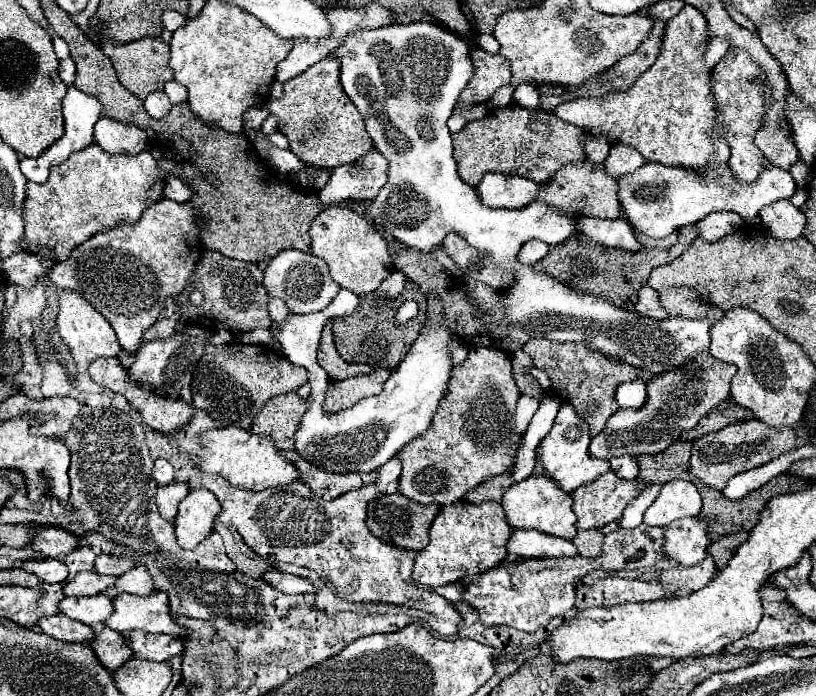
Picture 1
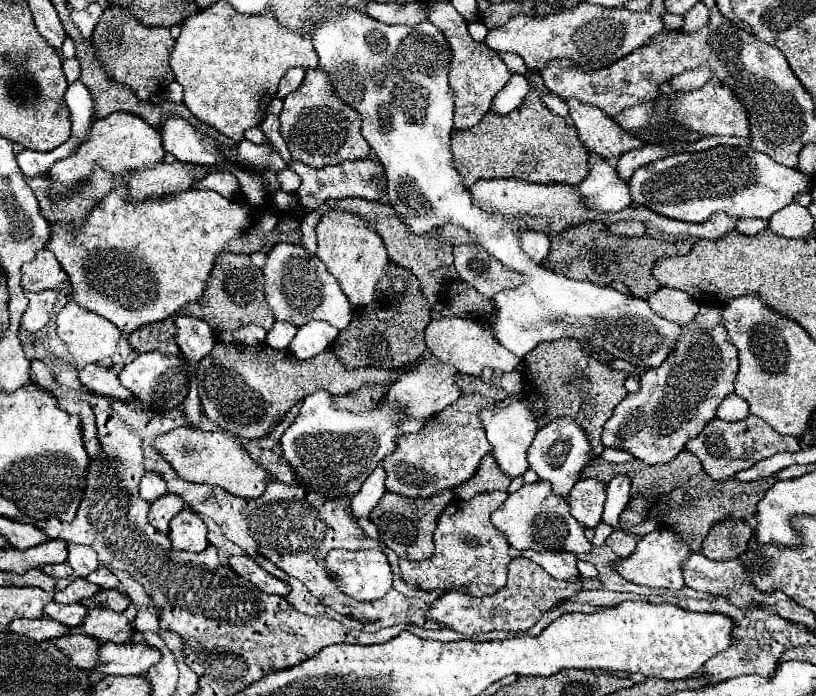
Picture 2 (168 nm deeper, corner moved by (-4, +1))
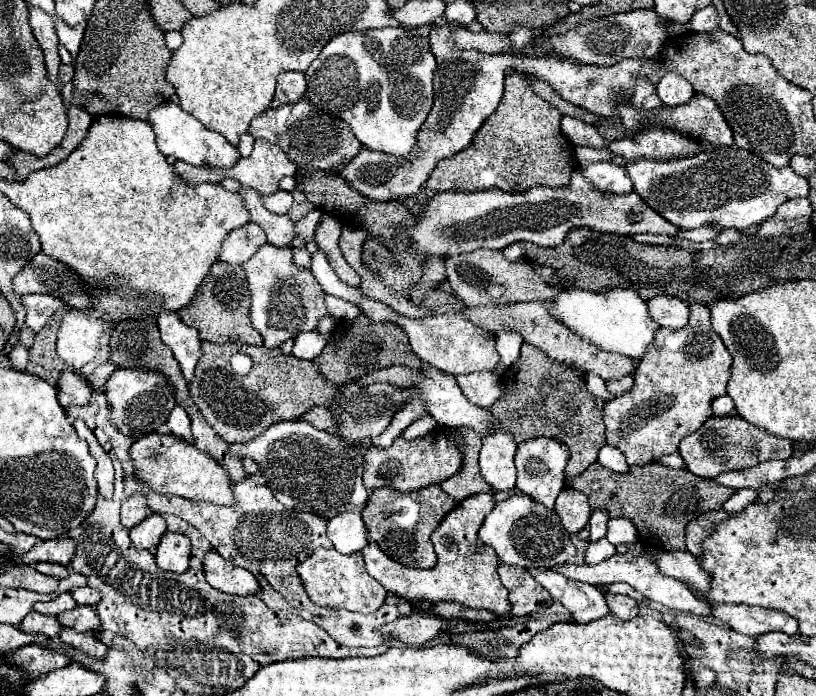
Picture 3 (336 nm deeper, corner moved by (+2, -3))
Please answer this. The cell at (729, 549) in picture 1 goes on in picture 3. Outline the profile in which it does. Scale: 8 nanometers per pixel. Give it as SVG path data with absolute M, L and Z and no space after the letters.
M718 510L718 512L704 512L700 514L696 520L692 520L686 528L686 548L694 554L694 556L702 556L702 542L714 534L716 524L724 522L730 514L726 510Z

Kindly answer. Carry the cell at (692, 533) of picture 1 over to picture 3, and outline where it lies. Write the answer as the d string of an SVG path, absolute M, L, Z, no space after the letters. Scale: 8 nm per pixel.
M642 550L642 552L624 552L624 554L614 554L610 556L608 560L600 562L600 564L582 564L582 566L574 566L574 564L564 564L560 568L554 568L556 572L564 574L566 578L572 578L572 580L582 580L582 582L588 582L592 586L596 584L614 584L614 582L626 582L630 584L636 592L640 592L642 596L654 600L654 602L660 602L662 606L666 608L672 608L672 610L678 610L678 612L688 612L688 614L698 614L698 616L704 616L704 614L710 614L710 608L700 602L682 582L676 582L674 578L668 578L664 574L660 574L658 570L658 564L652 556L650 550Z

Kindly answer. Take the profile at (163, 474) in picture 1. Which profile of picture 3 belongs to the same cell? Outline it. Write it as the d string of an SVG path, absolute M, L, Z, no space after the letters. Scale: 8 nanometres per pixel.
M142 492L134 494L134 496L128 496L124 502L122 502L122 524L132 528L136 526L138 522L142 522L146 516L150 514L150 508L146 504L146 496Z

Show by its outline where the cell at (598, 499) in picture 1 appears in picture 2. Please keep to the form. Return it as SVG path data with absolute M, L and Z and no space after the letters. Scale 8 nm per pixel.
M578 480L568 496L570 512L584 528L594 528L600 522L604 500L606 486L598 480Z

